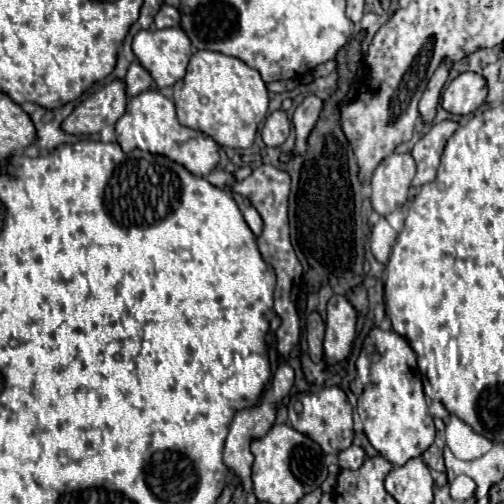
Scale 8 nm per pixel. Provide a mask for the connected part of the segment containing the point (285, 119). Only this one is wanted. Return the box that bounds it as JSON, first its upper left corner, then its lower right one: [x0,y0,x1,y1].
[262,109,290,147]

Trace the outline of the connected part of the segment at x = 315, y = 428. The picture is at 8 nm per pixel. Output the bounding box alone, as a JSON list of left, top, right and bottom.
[290,387,354,455]

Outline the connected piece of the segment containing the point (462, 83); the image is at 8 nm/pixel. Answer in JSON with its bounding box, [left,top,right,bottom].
[442,73,486,115]

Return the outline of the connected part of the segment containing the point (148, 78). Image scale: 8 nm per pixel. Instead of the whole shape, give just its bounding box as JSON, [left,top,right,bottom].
[124,61,154,97]

